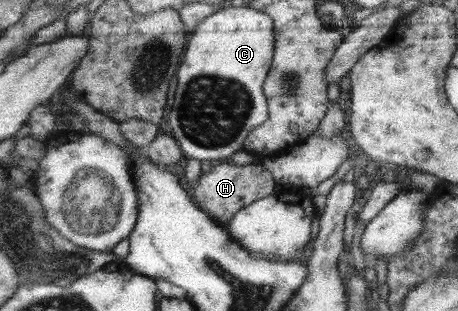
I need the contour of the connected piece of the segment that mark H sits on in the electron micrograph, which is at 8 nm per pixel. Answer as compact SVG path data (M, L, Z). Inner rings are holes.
M221 161L212 163L212 168L207 174L201 174L196 187L190 189L190 194L206 214L221 225L225 225L247 204L275 194L276 186L272 174L262 164L255 162L238 166L231 161Z

